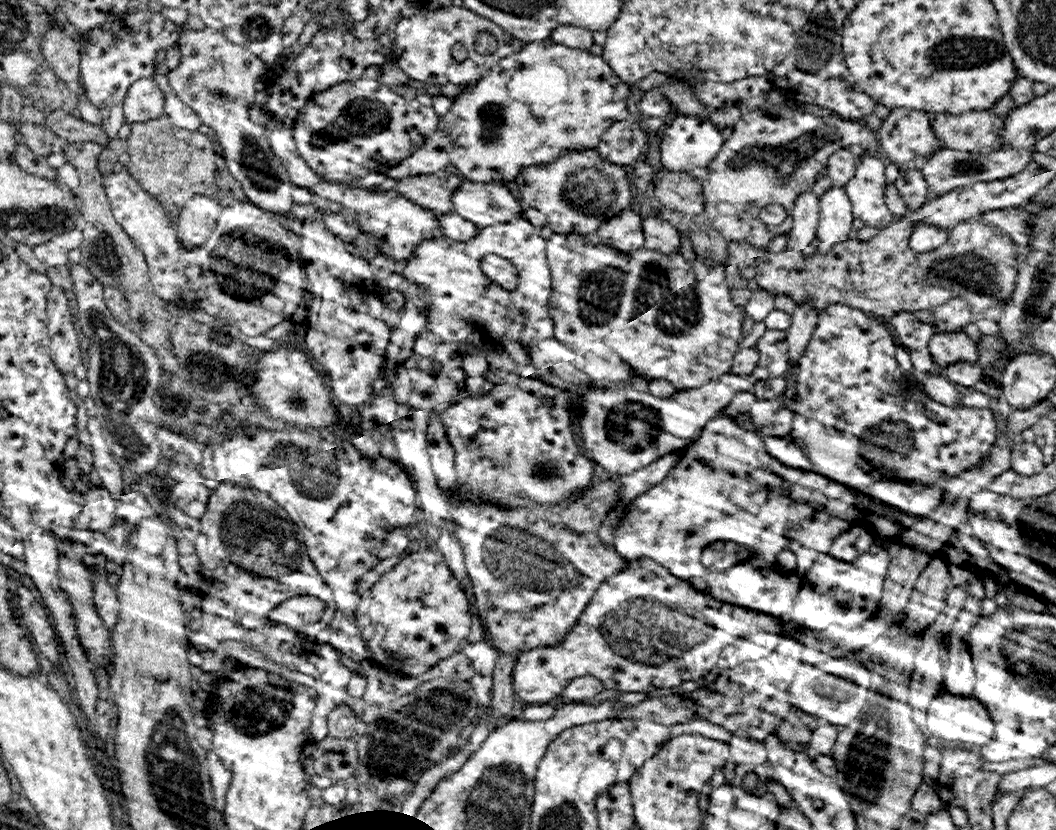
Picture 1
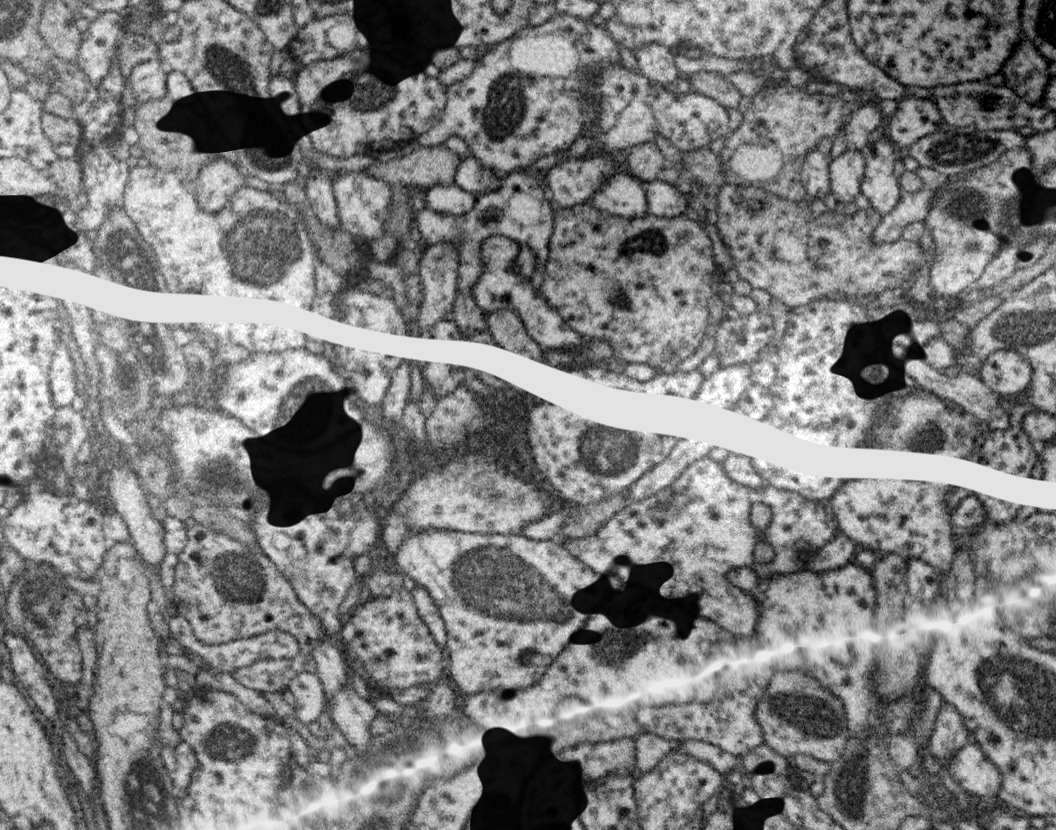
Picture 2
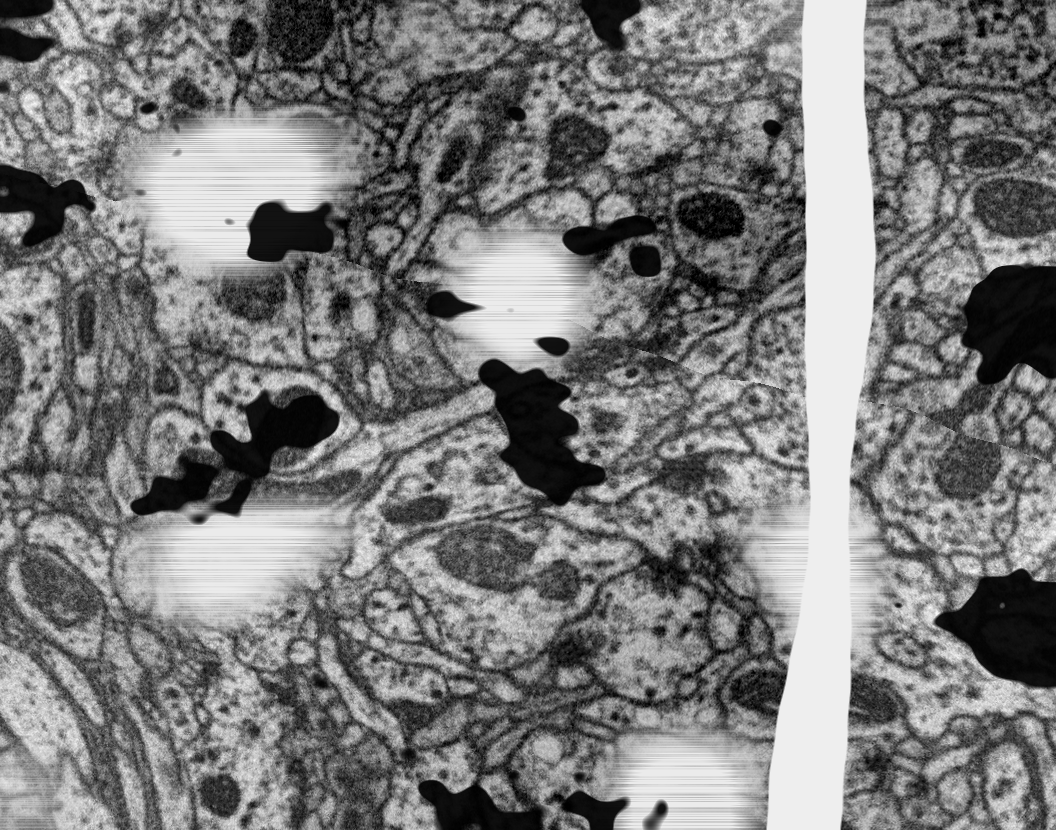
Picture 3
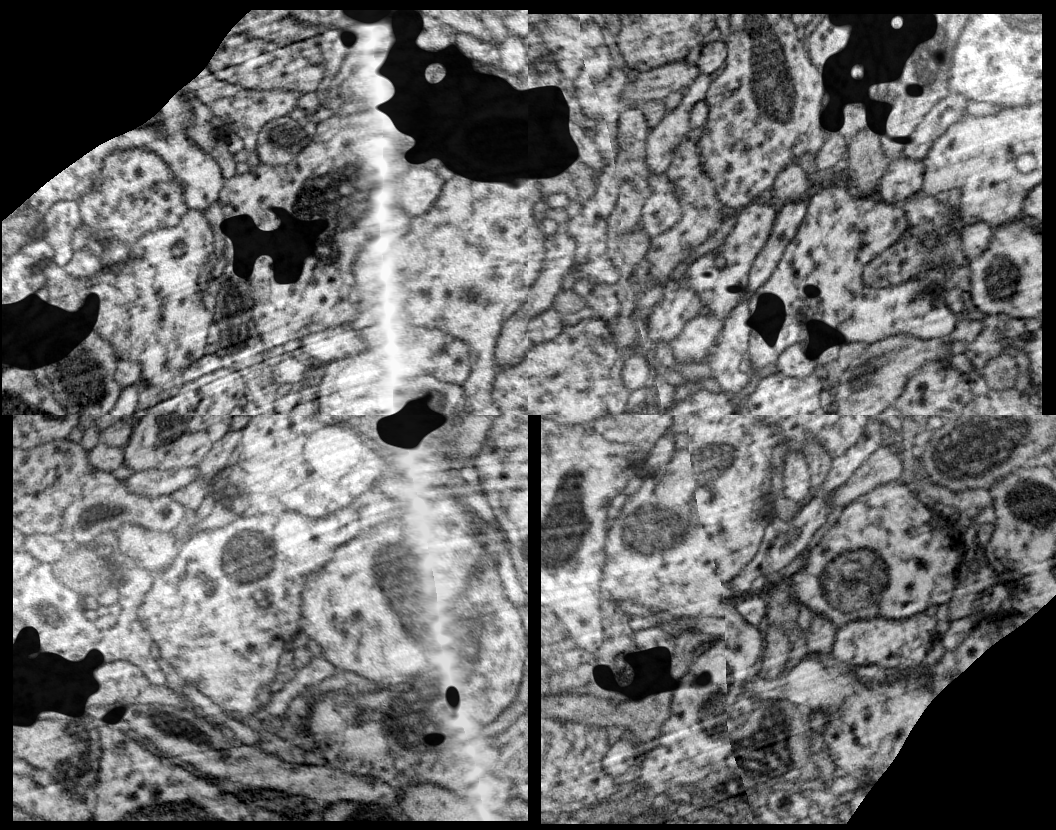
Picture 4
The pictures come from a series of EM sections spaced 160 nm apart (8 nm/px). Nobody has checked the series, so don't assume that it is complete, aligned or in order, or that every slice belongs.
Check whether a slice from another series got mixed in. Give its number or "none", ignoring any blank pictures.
none

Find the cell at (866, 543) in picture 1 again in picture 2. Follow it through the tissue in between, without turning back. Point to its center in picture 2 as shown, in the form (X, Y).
(841, 551)

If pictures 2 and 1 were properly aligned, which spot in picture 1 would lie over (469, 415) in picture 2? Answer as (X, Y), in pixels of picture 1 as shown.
(494, 394)

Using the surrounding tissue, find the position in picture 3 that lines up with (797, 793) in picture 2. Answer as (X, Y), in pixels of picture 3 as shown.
(862, 772)

